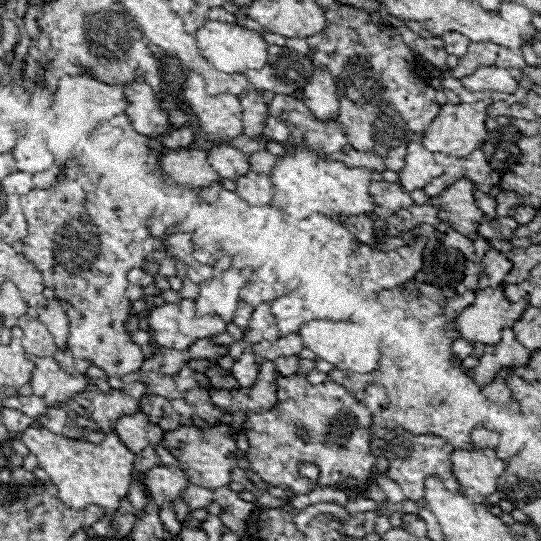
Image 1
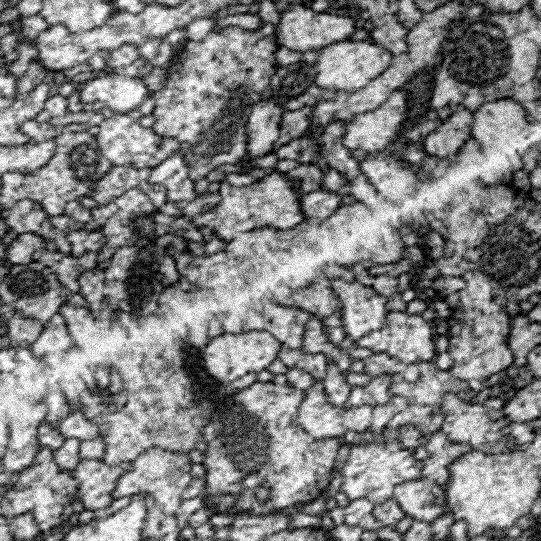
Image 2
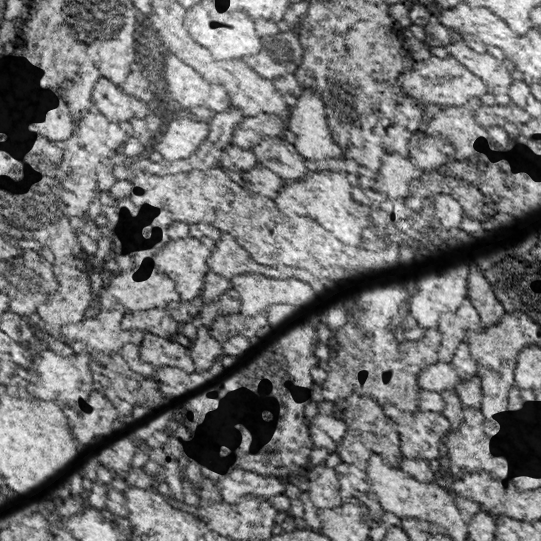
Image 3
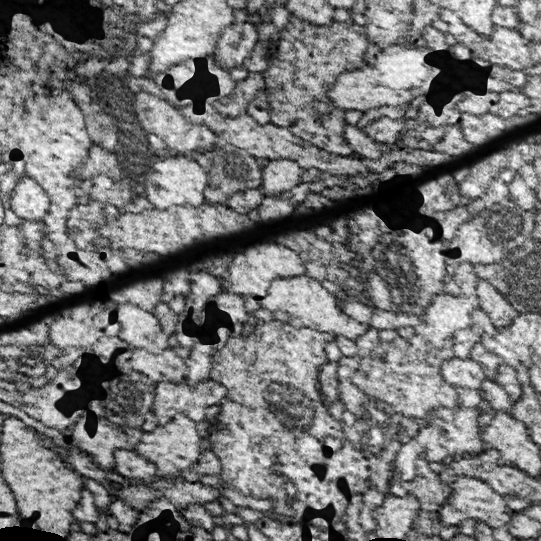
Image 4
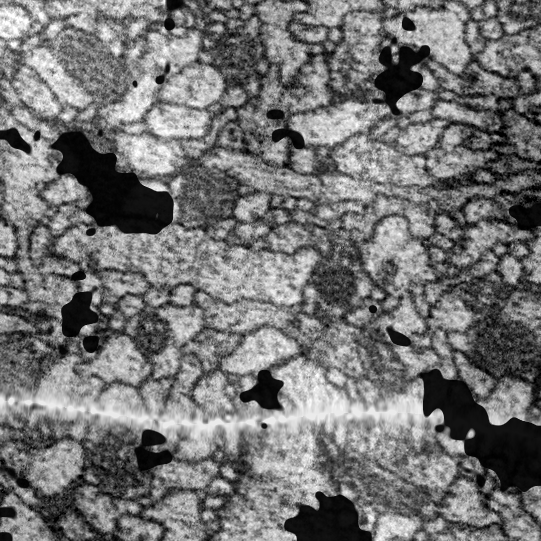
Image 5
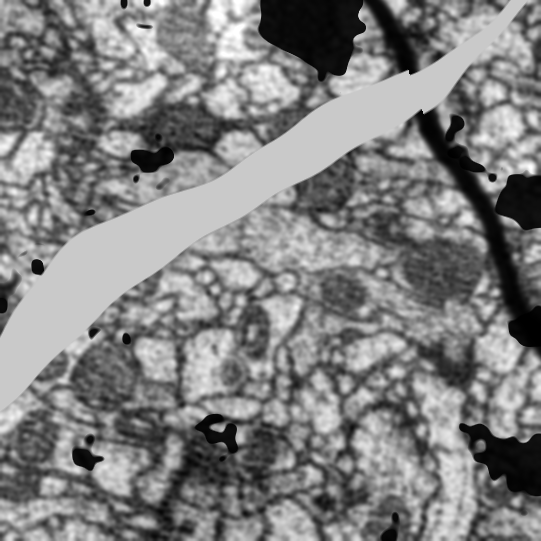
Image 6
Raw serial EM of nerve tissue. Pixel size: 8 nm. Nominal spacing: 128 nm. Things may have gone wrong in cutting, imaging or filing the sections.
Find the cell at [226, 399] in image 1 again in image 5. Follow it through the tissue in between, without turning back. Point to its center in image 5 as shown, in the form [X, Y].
[172, 474]

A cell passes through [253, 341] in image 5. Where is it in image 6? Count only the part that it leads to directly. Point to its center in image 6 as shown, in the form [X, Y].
[362, 357]

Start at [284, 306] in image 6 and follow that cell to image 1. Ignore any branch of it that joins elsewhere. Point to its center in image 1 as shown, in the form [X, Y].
[220, 297]

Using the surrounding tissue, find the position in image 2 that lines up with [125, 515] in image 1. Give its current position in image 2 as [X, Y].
[458, 525]

